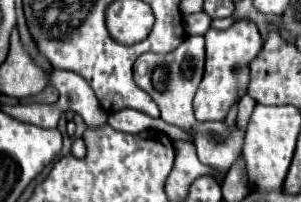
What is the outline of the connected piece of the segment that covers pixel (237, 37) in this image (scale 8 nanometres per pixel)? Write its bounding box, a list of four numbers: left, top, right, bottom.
[193,20,261,122]

